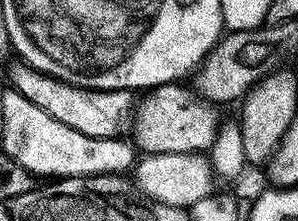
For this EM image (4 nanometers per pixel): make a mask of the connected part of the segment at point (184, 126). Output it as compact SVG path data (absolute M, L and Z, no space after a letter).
M179 83L169 85L157 85L146 94L147 97L138 102L137 116L133 121L135 137L133 141L144 154L149 153L201 153L206 154L214 143L215 136L219 131L221 117L214 104L204 101L202 97L196 95L190 88L182 89L184 86Z

